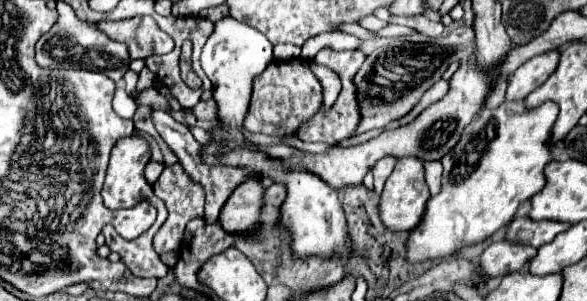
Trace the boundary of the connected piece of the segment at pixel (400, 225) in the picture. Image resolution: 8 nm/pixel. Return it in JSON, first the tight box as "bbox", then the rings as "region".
{"bbox":[379,158,429,232],"region":[[[399,158],[395,164],[393,174],[387,178],[385,188],[381,192],[379,198],[379,218],[383,222],[383,226],[391,232],[409,232],[415,228],[415,224],[419,224],[423,212],[425,212],[425,202],[429,200],[429,188],[423,176],[423,162],[417,158]]]}

